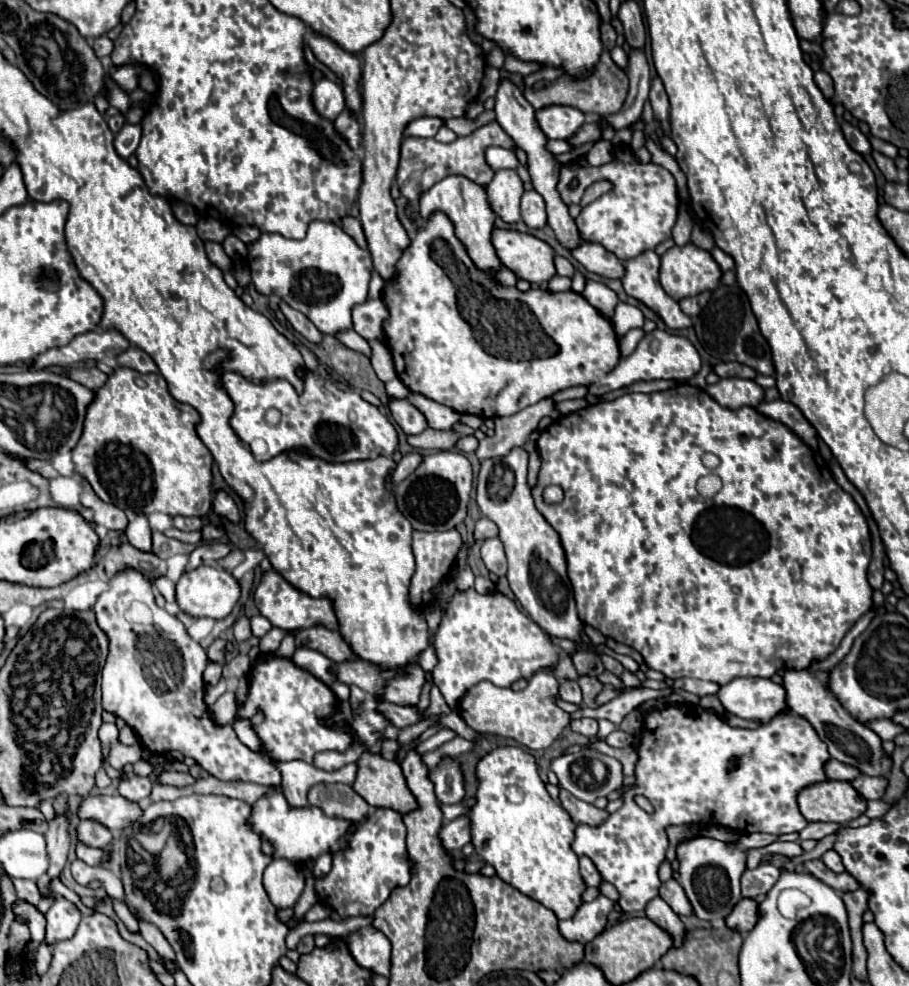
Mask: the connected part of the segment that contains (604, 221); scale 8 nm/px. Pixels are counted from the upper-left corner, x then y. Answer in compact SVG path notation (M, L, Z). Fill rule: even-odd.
M619 145L615 147L615 161L607 165L563 165L557 189L567 205L581 203L585 189L599 179L609 179L615 187L581 209L575 223L583 239L603 245L609 253L617 255L619 261L625 261L647 249L655 249L661 241L671 237L671 229L677 221L677 185L675 177L667 169L653 163L637 163L633 151ZM573 179L577 179L577 187L571 187Z

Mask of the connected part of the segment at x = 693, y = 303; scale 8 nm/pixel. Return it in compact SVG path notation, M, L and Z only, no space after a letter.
M685 297L685 299L679 301L679 305L681 305L683 313L687 313L691 317L695 317L699 313L699 301L697 301L697 297Z

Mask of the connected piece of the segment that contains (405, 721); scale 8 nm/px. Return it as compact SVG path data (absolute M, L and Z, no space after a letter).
M381 701L381 709L387 715L387 719L391 721L391 725L395 725L399 729L409 727L409 725L419 721L417 707L397 707L397 705L389 705L389 703Z

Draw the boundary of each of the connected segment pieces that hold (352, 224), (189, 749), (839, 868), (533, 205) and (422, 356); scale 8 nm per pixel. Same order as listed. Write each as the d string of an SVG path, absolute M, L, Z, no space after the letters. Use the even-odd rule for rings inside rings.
M345 217L345 219L341 221L341 227L343 227L343 231L345 231L349 237L355 239L355 243L357 243L361 249L367 249L367 243L365 243L365 237L363 237L363 229L361 229L359 219L355 219L355 217Z
M133 567L117 571L111 579L111 589L99 595L93 609L97 623L107 633L111 643L107 663L101 671L103 709L127 721L127 725L139 733L141 743L147 751L161 755L169 751L181 751L185 757L193 757L205 771L221 781L251 781L259 785L281 783L281 775L277 773L277 769L273 769L273 765L269 765L269 761L265 761L265 757L249 753L249 749L245 749L245 745L241 745L241 741L233 737L233 729L229 729L229 725L217 725L207 713L203 701L203 669L209 663L205 649L185 633L183 623L175 615L169 615L155 603L153 585L141 571Z
M827 851L827 853L823 855L823 863L825 863L833 873L843 873L843 871L845 871L845 867L843 867L843 863L841 863L841 857L839 857L835 851Z
M525 191L521 197L521 215L523 221L533 229L543 229L547 225L545 201L537 191Z
M435 211L429 215L427 223L423 227L417 227L415 237L411 239L409 247L403 251L401 259L395 265L395 275L385 281L383 287L383 303L389 309L389 317L383 323L383 341L389 347L391 355L393 355L393 365L395 371L399 375L399 379L405 383L405 387L413 393L419 393L431 401L437 401L445 407L451 407L457 413L467 413L467 415L477 415L477 417L503 417L503 415L513 415L521 409L521 399L527 395L529 391L529 405L555 395L561 389L567 387L575 387L575 385L591 385L593 381L597 381L597 377L607 375L609 371L615 369L621 353L619 353L619 345L617 345L617 335L613 331L613 325L607 317L603 317L583 295L575 293L575 291L561 291L561 293L553 293L553 291L545 291L539 287L531 287L529 291L519 291L517 287L503 287L497 279L493 271L485 271L479 269L465 245L457 239L455 235L455 225L451 223L451 219L441 213Z

